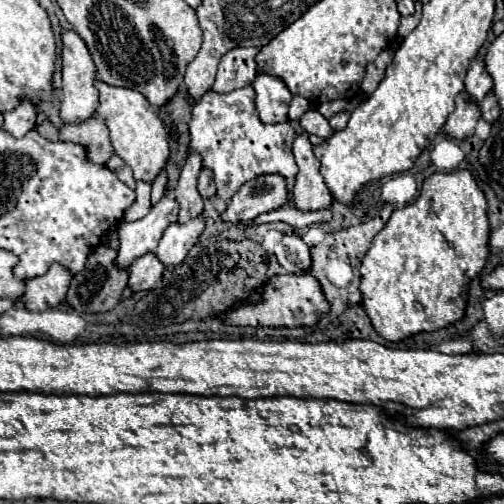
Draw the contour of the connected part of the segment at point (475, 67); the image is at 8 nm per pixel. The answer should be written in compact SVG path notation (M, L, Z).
M477 59L471 61L471 67L465 77L465 91L469 93L471 101L481 103L483 97L491 91L491 87L493 87L493 81L491 81L489 73L485 71L483 61L477 61Z

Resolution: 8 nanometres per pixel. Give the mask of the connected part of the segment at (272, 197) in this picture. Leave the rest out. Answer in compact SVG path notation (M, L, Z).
M259 175L237 189L227 203L227 209L219 215L223 223L249 221L261 213L279 209L287 203L285 181L279 175Z

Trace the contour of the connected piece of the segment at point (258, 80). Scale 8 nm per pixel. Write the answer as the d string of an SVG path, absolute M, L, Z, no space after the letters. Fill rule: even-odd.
M259 73L253 81L253 89L257 93L257 111L263 123L283 123L287 121L287 109L293 99L285 83L277 77Z

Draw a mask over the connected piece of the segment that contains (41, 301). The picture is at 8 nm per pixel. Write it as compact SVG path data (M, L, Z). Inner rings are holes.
M51 265L45 275L25 281L23 303L31 311L47 311L65 303L65 293L71 283L71 273L63 265Z

